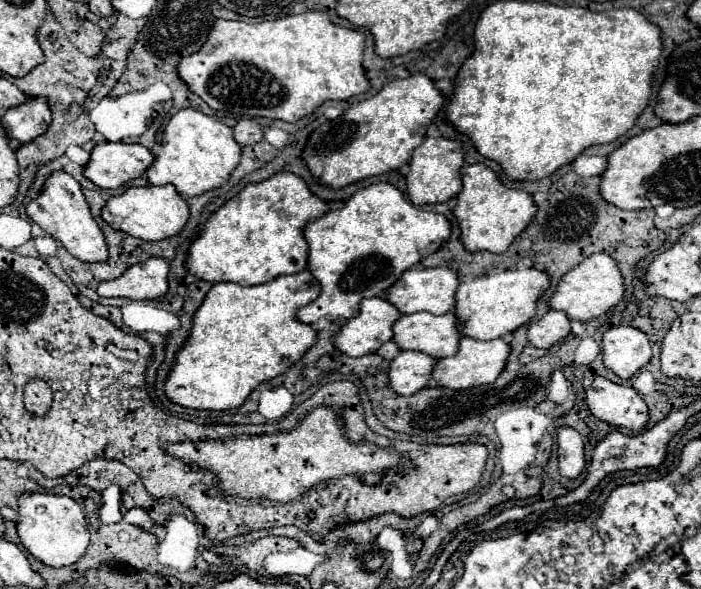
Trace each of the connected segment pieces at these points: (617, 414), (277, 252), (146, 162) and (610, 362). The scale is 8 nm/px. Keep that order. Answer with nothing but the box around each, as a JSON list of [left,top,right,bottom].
[[585,376,649,432],[187,172,329,286],[85,142,155,190],[603,326,651,378]]

